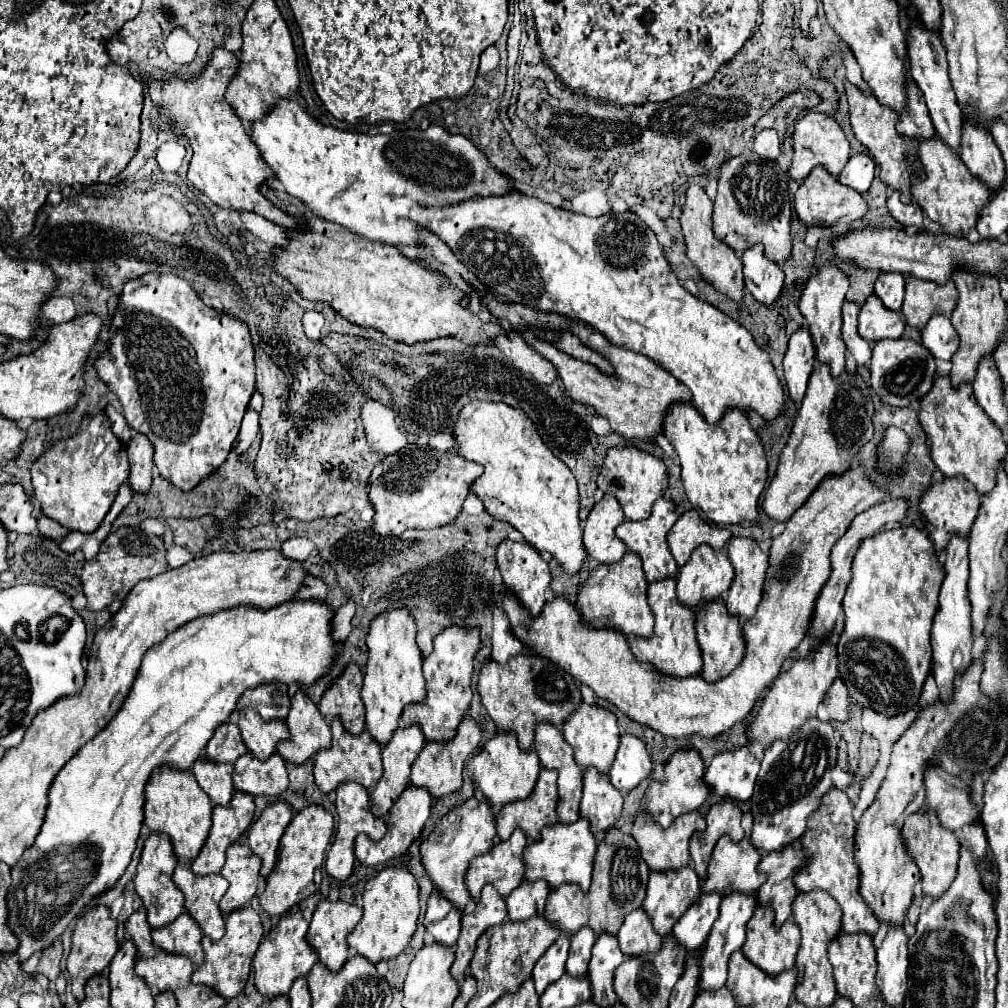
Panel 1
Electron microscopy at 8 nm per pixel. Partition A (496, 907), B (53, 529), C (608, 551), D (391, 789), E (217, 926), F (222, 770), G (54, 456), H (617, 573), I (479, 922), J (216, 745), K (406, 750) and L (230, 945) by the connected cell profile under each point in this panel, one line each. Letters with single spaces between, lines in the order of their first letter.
A I
B
C
D K
E
F
G
H
J
L

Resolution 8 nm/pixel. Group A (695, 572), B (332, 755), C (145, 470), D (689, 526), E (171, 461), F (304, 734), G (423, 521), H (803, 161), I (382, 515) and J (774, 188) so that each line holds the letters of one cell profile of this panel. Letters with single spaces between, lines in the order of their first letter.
A
B
C
D
E
F
G I
H
J

